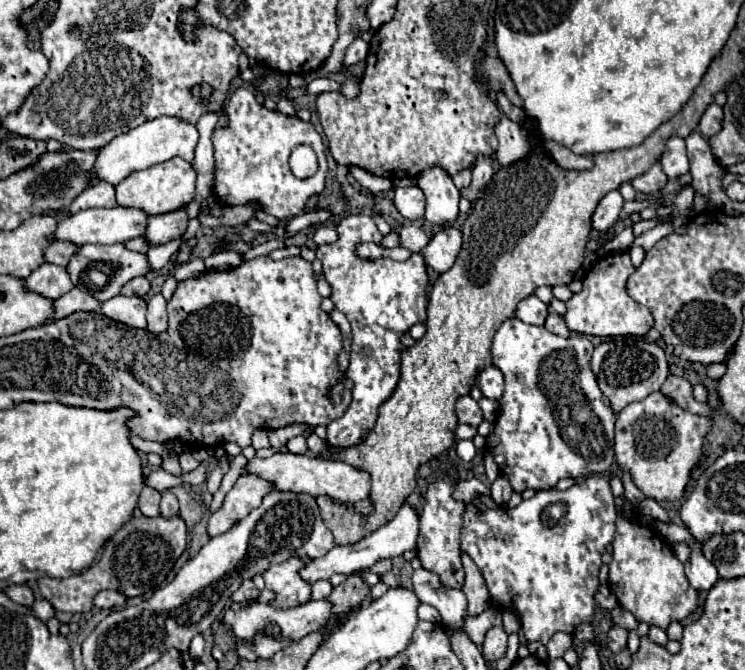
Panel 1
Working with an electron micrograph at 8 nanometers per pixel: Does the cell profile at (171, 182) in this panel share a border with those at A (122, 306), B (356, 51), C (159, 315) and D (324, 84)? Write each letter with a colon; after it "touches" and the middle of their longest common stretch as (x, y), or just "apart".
A: apart
B: apart
C: apart
D: apart

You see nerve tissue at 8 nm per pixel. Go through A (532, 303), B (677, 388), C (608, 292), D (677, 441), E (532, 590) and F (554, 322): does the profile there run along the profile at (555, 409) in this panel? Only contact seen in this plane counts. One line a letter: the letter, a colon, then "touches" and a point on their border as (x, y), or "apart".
A: touches (528, 323)
B: apart
C: touches (579, 333)
D: touches (614, 440)
E: touches (590, 475)
F: touches (555, 333)

